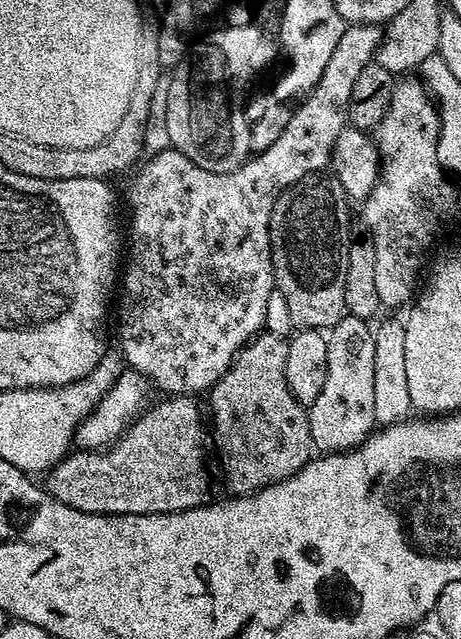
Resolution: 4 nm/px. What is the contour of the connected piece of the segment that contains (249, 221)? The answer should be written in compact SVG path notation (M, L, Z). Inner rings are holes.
M347 24L333 49L333 58L329 58L328 65L321 74L317 86L306 96L292 111L289 118L289 126L281 133L281 138L273 142L264 152L252 155L243 161L239 167L231 172L214 172L197 166L197 162L189 162L185 154L181 154L176 148L164 146L160 152L155 152L147 161L144 159L138 165L139 173L131 180L127 188L127 204L131 207L131 245L125 248L125 263L121 268L121 287L119 296L119 348L123 351L122 359L127 359L126 367L132 372L140 372L152 385L155 384L163 391L163 394L200 394L206 393L229 370L231 363L235 361L238 352L250 344L254 336L258 336L265 328L265 306L269 302L269 294L276 291L275 271L271 261L271 243L269 242L269 218L273 214L273 202L289 186L301 182L307 176L322 173L331 163L331 151L333 142L337 142L337 134L348 127L349 98L353 95L353 85L357 83L361 70L369 66L376 59L379 43L383 41L384 29L378 24Z

